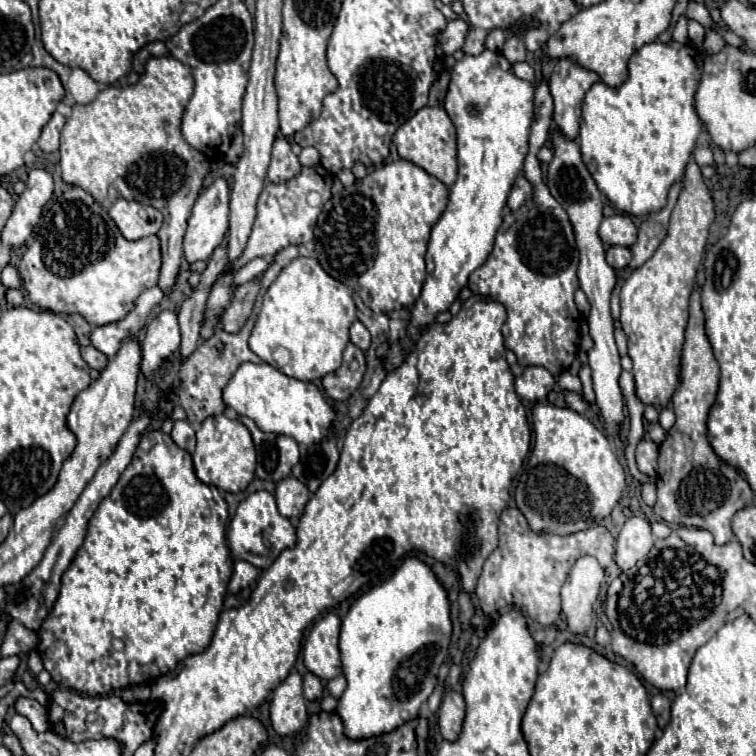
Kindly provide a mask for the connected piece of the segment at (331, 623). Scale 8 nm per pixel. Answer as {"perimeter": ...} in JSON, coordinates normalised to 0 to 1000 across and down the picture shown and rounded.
{"perimeter":[[[433,811],[417,821],[403,845],[403,856],[401,856],[403,882],[430,901],[451,893],[451,872],[446,853],[448,829],[451,829],[448,816]]]}

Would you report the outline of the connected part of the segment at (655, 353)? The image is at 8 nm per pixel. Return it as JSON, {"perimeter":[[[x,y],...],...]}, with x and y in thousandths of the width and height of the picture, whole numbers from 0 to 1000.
{"perimeter":[[[917,210],[909,216],[901,242],[903,242],[903,250],[901,250],[898,266],[888,282],[882,313],[874,319],[872,329],[856,348],[851,348],[845,356],[840,356],[840,358],[835,358],[835,364],[829,364],[824,380],[821,380],[821,433],[829,443],[832,472],[837,478],[837,496],[840,496],[840,509],[843,509],[840,517],[843,517],[843,525],[853,536],[864,536],[869,541],[877,541],[885,533],[890,517],[898,509],[896,493],[898,493],[898,470],[901,470],[901,456],[903,456],[903,440],[906,440],[906,430],[909,430],[909,401],[911,401],[911,390],[919,380],[922,353],[927,351],[927,343],[930,343],[938,298],[946,290],[943,261],[930,239],[925,218]]]}

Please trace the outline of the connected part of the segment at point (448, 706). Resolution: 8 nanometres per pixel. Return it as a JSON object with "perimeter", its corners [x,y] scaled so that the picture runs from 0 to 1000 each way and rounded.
{"perimeter":[[[591,914],[586,919],[586,927],[583,927],[583,935],[581,935],[581,964],[583,964],[583,972],[586,978],[591,980],[602,980],[607,967],[610,967],[610,956],[612,956],[612,948],[615,948],[615,927],[612,927],[612,919],[604,917],[604,914]]]}

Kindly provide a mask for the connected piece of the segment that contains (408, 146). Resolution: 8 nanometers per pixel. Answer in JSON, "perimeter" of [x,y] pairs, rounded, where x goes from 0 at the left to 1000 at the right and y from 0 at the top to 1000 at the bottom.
{"perimeter":[[[560,142],[554,144],[541,160],[536,160],[522,181],[520,189],[525,194],[525,202],[562,224],[567,231],[586,239],[591,247],[597,247],[604,237],[604,189],[602,189],[602,168],[586,142]]]}

